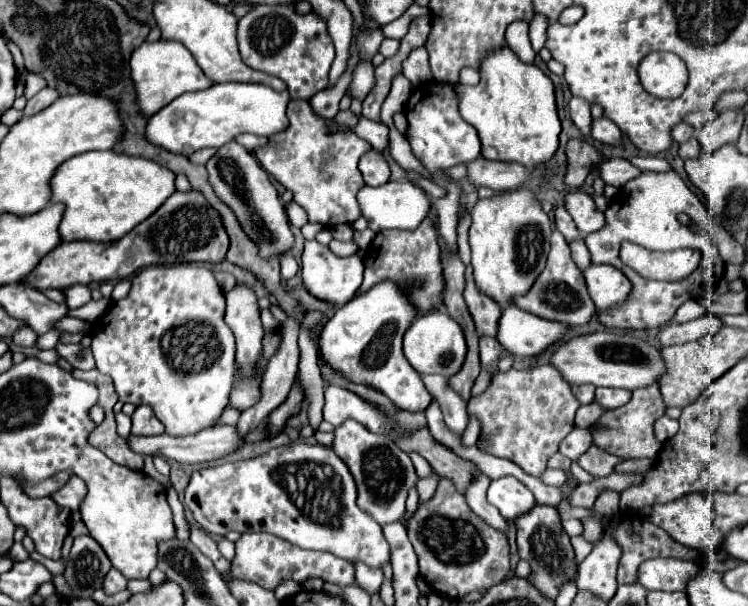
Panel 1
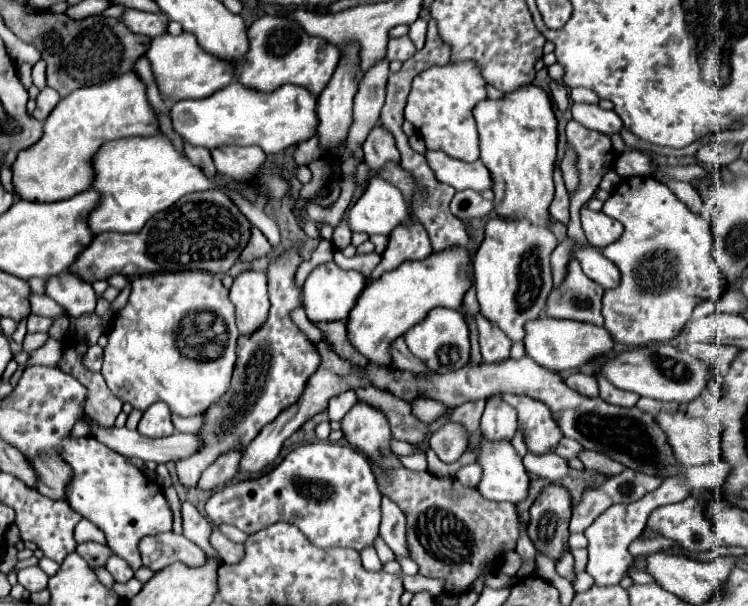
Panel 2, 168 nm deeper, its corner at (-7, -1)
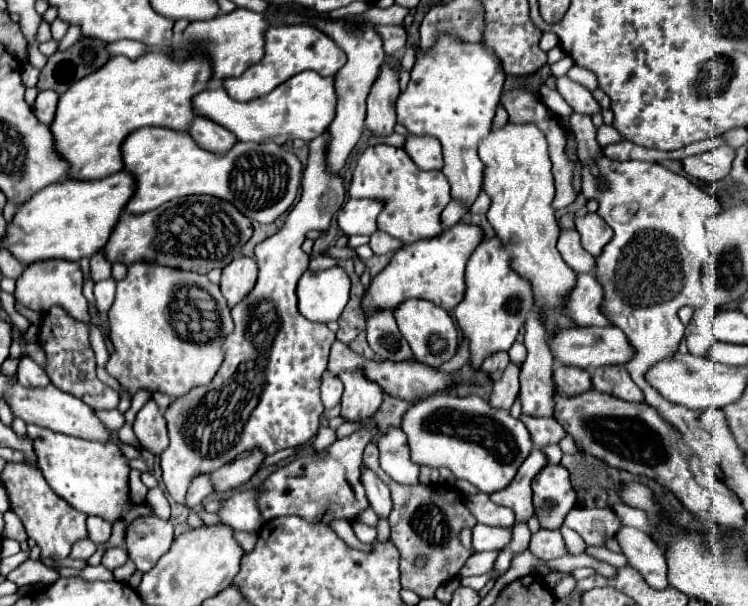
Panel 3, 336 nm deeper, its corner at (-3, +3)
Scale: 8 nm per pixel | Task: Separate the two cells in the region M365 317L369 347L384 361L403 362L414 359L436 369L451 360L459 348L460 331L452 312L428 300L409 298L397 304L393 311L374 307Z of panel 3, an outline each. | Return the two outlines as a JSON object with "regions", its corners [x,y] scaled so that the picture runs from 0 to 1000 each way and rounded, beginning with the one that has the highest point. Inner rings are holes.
{"regions":[[[[547,492],[531,502],[529,508],[525,508],[524,520],[539,558],[548,569],[553,594],[583,609],[603,594],[611,583],[615,546],[604,523],[604,515],[572,495]]],[[[500,507],[488,520],[491,564],[513,596],[539,597],[552,592],[552,581],[539,558],[524,513]]]]}

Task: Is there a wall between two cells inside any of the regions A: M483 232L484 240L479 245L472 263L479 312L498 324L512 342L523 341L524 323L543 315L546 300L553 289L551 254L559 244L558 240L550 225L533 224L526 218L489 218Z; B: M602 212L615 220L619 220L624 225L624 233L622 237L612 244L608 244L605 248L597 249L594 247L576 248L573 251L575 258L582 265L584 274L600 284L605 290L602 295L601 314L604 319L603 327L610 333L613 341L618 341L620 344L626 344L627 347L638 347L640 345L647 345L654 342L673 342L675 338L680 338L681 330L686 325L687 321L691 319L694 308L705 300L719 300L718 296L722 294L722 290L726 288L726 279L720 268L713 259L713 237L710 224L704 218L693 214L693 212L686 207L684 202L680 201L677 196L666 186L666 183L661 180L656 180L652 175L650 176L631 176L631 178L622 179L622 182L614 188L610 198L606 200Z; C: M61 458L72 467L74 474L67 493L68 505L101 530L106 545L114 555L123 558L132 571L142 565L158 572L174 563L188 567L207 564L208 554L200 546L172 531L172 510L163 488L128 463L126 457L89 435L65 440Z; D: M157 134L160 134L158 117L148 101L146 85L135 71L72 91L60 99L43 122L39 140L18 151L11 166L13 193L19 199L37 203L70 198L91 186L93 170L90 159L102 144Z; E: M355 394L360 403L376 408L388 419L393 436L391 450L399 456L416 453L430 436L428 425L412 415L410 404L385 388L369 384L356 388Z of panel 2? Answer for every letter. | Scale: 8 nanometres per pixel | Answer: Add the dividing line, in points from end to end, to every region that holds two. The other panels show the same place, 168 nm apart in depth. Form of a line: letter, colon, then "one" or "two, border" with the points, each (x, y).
A: one
B: two, border (600, 249), (599, 251), (619, 269), (620, 274), (619, 283), (605, 291)
C: two, border (171, 531), (147, 535), (139, 543), (138, 549), (143, 564)
D: one
E: two, border (393, 439), (408, 441), (419, 446)

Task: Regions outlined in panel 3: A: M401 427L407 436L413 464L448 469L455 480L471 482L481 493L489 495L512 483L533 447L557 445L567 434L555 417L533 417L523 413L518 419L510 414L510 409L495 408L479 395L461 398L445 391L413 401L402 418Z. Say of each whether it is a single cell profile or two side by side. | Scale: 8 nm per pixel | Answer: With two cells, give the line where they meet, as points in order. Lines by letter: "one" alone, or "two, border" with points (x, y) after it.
A: two, border (518, 419), (521, 419), (527, 427), (533, 446)

